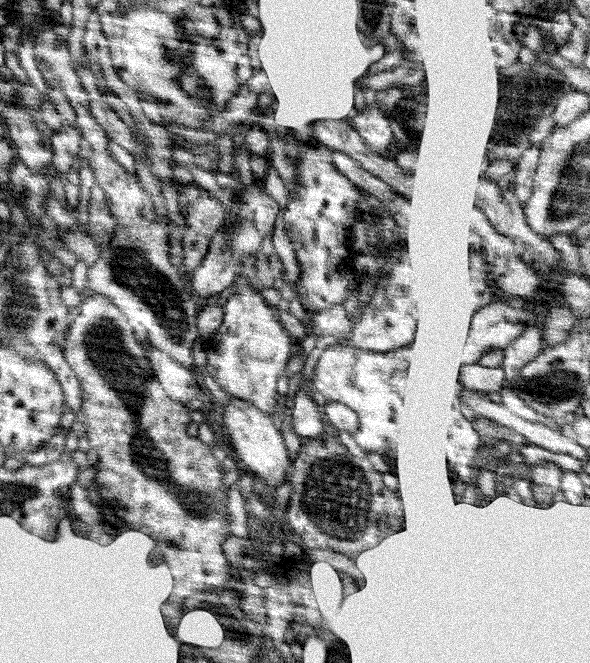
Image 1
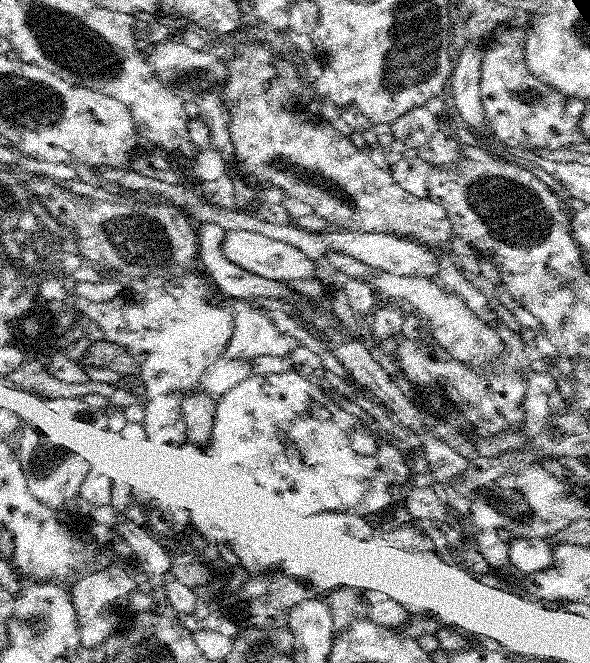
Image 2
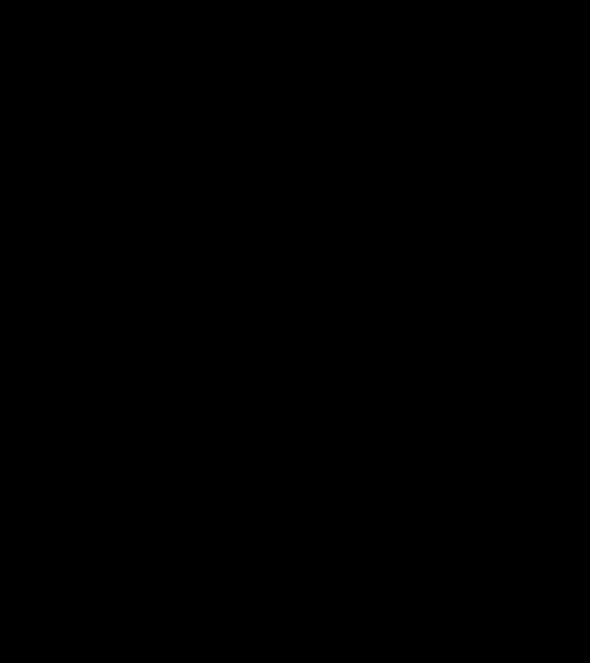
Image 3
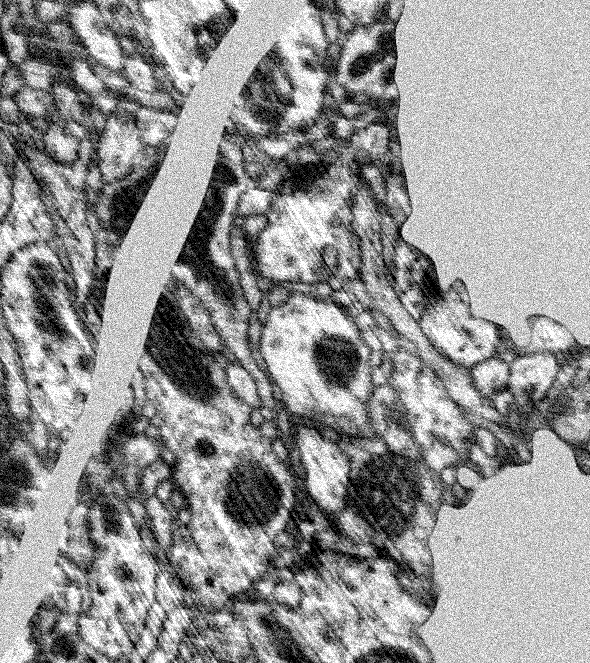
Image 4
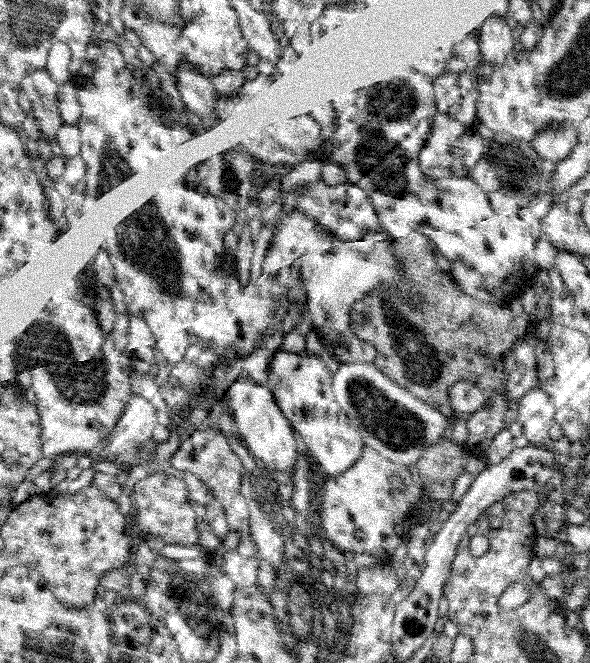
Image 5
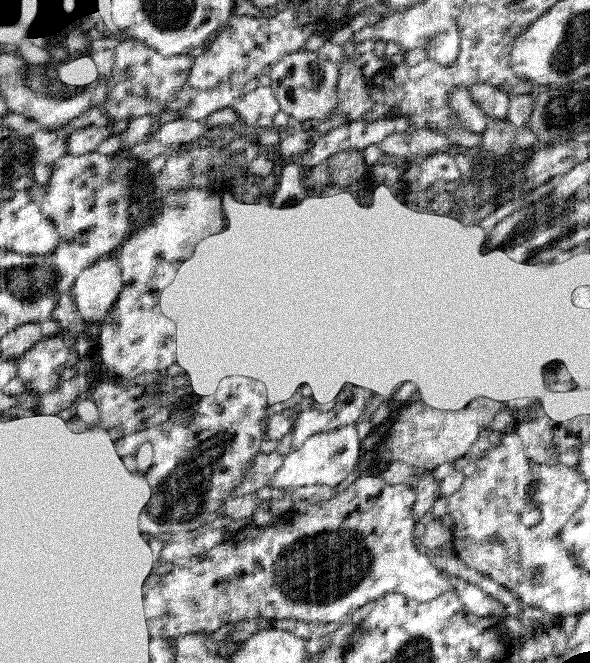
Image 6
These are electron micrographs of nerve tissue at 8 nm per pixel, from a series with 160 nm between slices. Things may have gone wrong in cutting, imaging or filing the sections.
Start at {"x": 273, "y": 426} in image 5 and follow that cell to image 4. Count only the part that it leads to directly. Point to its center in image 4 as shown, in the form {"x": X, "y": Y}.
{"x": 328, "y": 471}

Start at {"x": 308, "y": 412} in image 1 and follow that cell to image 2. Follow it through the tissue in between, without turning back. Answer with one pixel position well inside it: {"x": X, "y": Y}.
{"x": 234, "y": 282}

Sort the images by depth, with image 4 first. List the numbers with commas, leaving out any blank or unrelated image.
4, 1, 2, 6, 5

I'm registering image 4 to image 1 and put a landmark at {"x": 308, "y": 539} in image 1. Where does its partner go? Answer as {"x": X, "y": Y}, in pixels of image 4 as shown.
{"x": 351, "y": 538}

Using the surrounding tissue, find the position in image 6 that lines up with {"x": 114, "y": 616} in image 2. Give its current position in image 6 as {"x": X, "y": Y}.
{"x": 143, "y": 71}

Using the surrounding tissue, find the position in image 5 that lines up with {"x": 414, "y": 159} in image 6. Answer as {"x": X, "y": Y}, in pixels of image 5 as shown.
{"x": 441, "y": 550}

